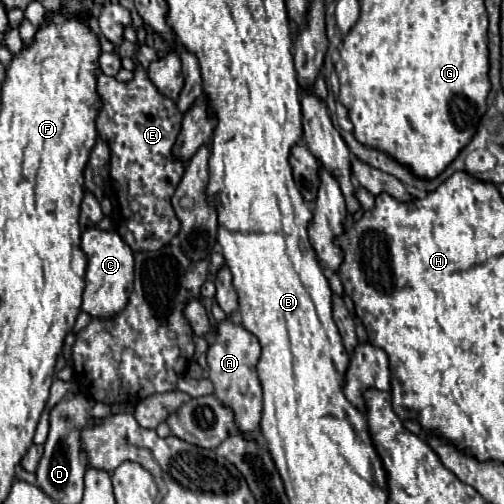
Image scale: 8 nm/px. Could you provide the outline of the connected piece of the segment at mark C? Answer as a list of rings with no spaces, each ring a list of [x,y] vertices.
[[[97,227],[87,229],[81,235],[81,249],[87,255],[87,285],[83,291],[81,311],[97,319],[111,319],[125,309],[133,289],[133,251],[115,231],[101,231]]]

